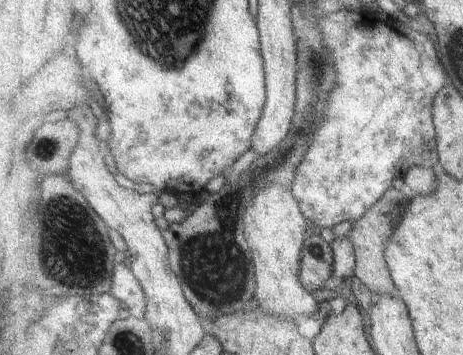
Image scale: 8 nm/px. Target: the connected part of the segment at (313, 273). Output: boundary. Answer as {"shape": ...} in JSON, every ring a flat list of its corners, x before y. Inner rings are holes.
{"shape":[[321,234,310,235,306,243,303,251,301,281,307,289,314,293,317,289,325,288,329,277,334,275,336,255,332,243,327,243]]}

